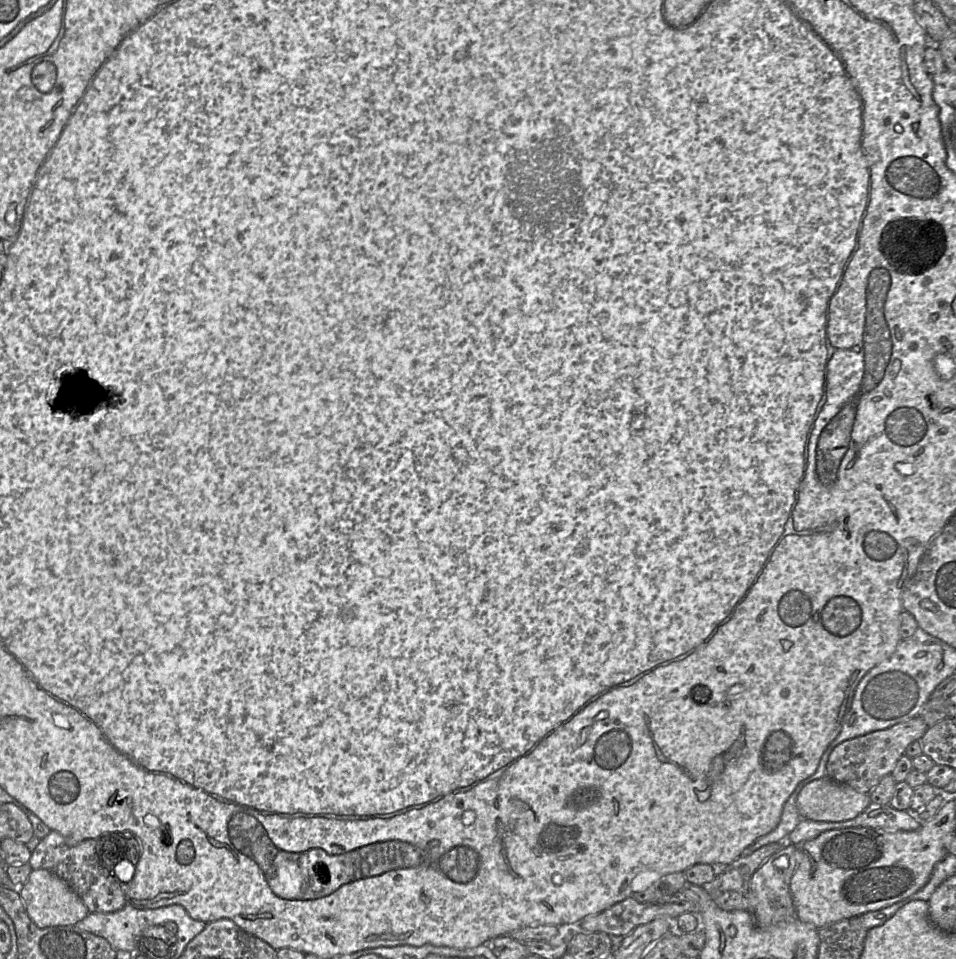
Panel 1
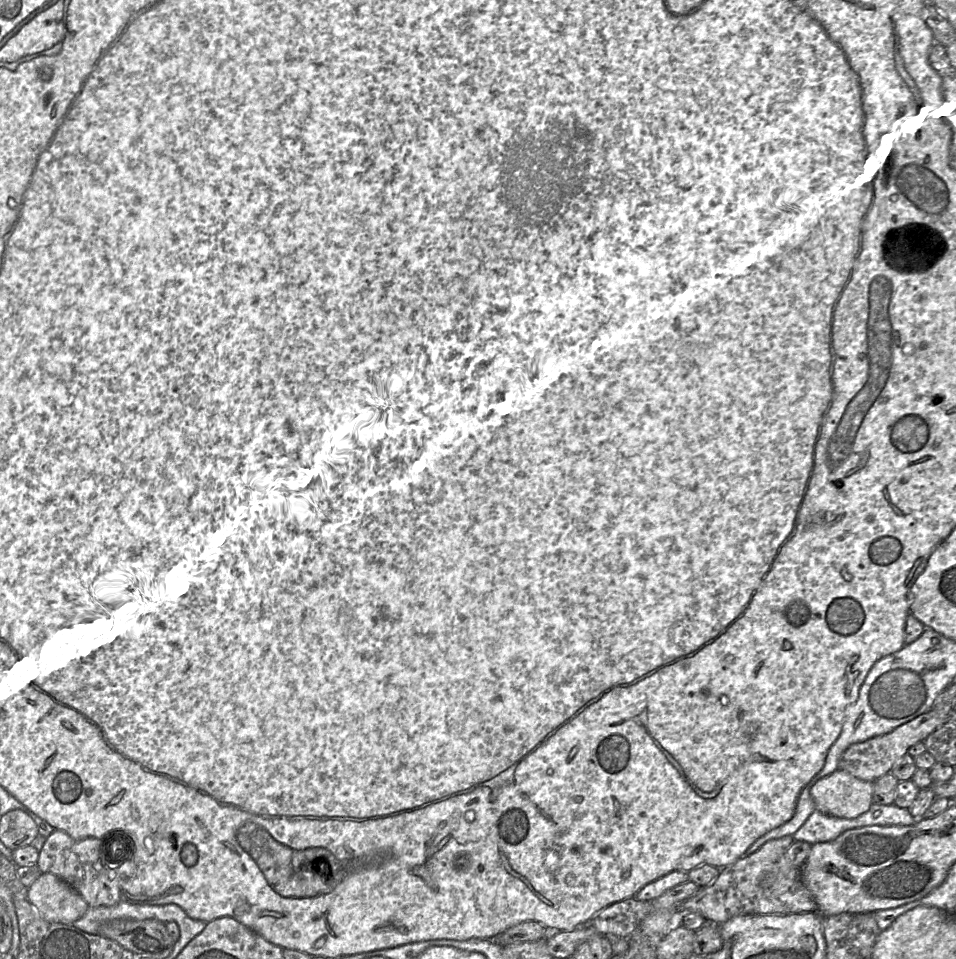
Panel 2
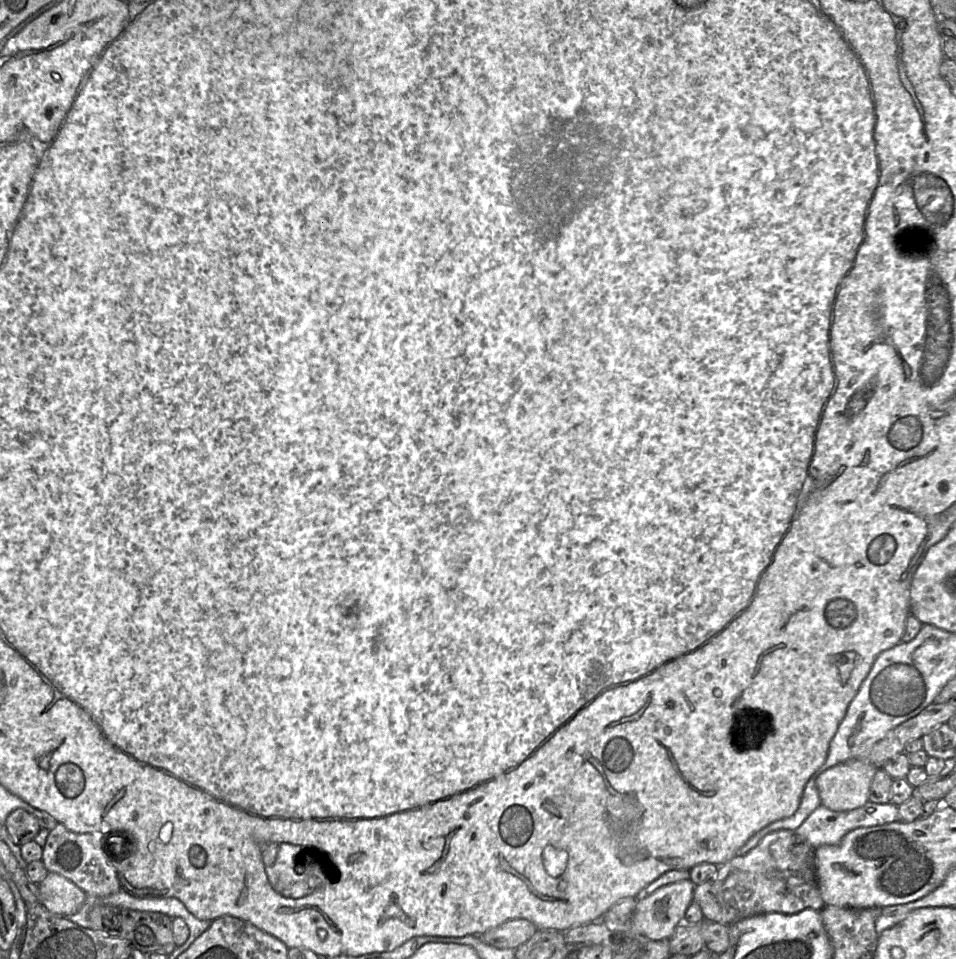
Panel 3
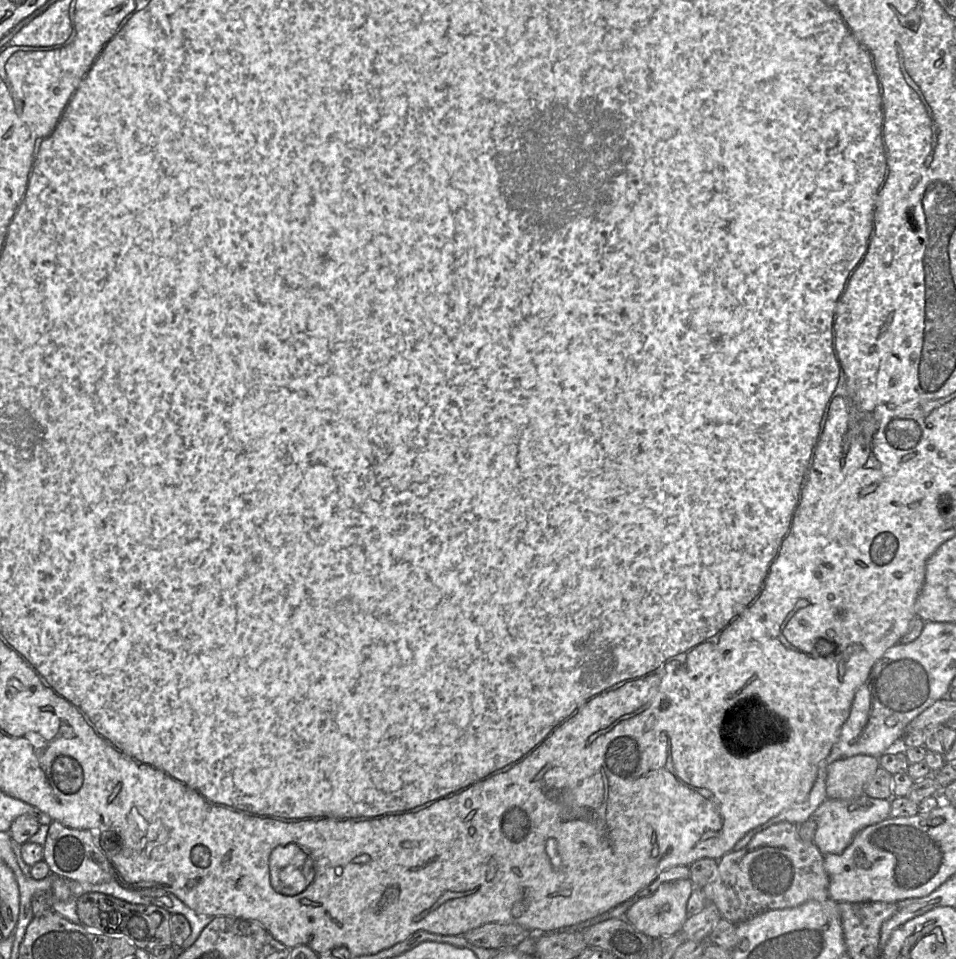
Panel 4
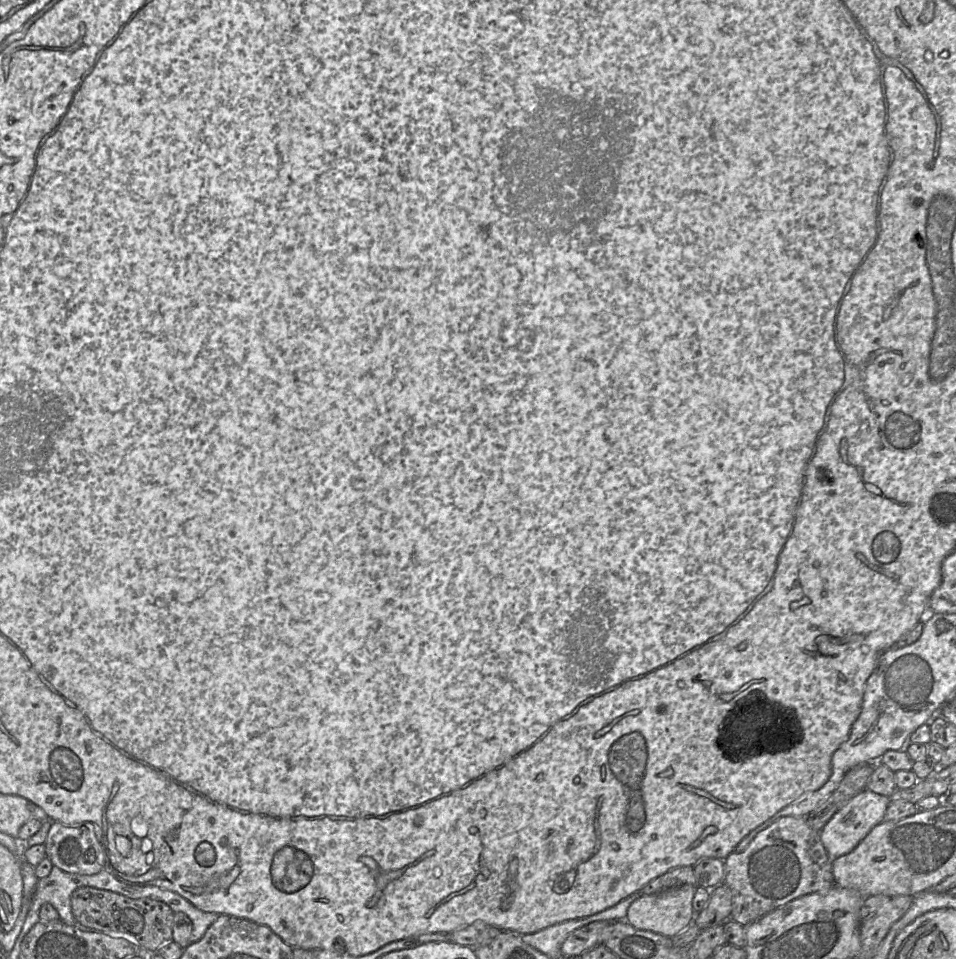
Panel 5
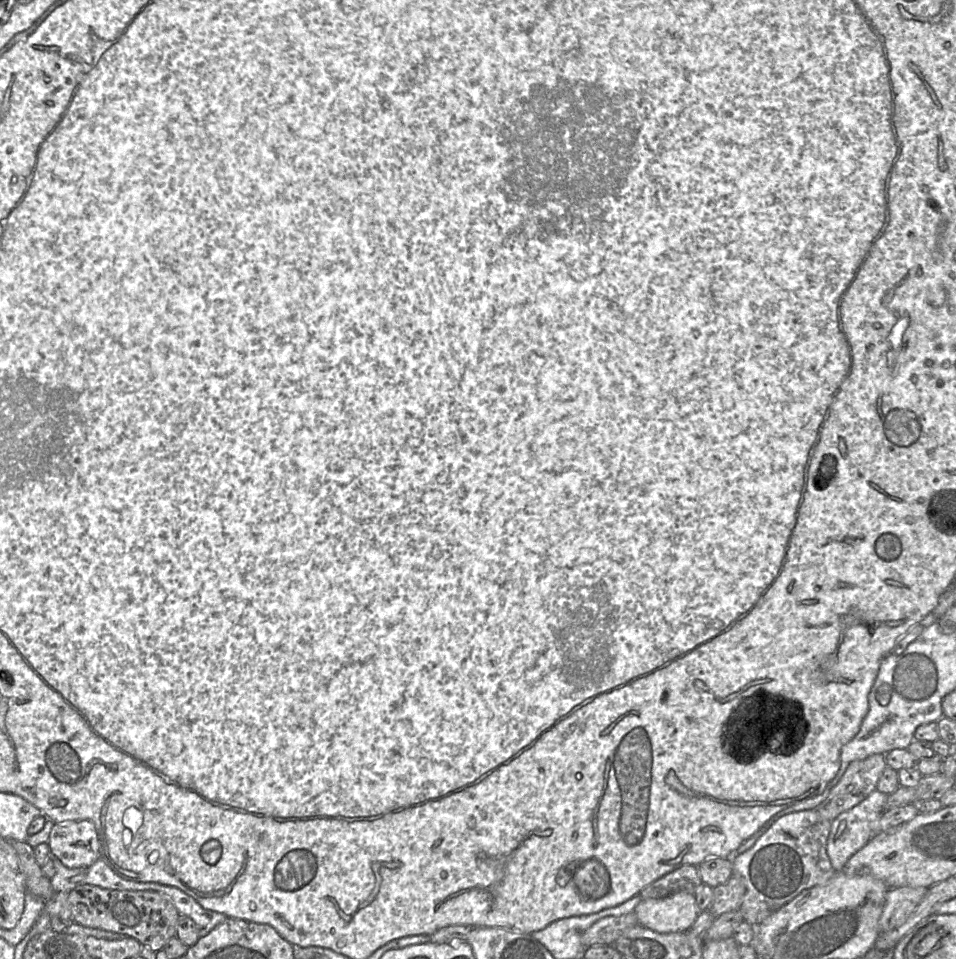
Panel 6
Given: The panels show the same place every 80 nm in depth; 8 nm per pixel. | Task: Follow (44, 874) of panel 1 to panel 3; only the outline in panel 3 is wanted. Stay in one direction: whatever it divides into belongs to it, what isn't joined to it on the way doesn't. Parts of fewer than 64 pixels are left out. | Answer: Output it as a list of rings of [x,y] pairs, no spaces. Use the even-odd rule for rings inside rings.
[[[48,872],[39,883],[40,903],[51,913],[68,917],[80,910],[86,901],[85,892],[72,881]]]

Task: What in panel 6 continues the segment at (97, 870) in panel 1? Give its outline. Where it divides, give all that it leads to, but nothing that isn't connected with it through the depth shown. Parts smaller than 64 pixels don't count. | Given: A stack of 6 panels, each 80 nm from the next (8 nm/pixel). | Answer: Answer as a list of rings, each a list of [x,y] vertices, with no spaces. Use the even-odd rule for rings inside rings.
[[[90,820],[55,823],[49,835],[48,845],[51,856],[59,859],[67,868],[90,866],[100,858],[100,841],[95,825]]]

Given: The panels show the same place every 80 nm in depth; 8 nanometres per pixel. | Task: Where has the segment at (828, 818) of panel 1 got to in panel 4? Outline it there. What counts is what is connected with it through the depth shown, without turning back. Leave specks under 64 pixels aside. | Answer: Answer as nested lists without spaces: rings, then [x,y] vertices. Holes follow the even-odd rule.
[[[856,755],[836,760],[827,767],[827,799],[854,800],[865,794],[865,786],[880,767],[879,759]]]

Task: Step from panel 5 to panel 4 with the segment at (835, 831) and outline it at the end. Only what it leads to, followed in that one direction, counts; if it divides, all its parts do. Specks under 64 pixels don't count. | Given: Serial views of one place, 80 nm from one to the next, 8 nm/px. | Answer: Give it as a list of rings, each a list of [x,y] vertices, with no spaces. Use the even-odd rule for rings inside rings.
[[[866,794],[854,800],[826,799],[810,817],[817,825],[813,843],[823,855],[842,853],[850,845],[856,833],[890,817],[890,800],[871,798]]]

